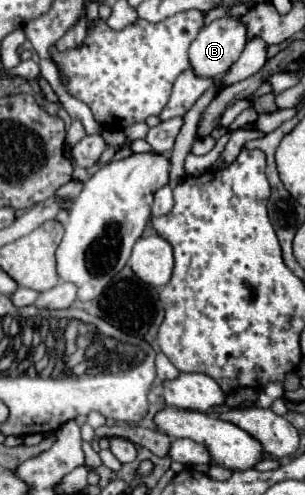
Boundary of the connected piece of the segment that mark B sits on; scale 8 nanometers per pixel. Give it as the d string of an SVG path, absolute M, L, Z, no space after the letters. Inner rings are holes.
M238 18L214 20L190 44L190 66L196 76L218 78L238 60L244 46L246 28Z

